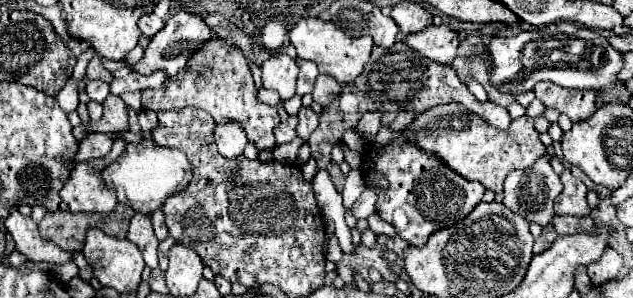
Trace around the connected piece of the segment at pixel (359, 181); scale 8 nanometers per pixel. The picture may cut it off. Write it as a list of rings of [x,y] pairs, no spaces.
[[[352,170],[346,177],[342,192],[343,204],[345,206],[345,221],[351,228],[356,227],[357,219],[351,214],[350,207],[360,197],[365,188],[364,178],[359,170]]]

